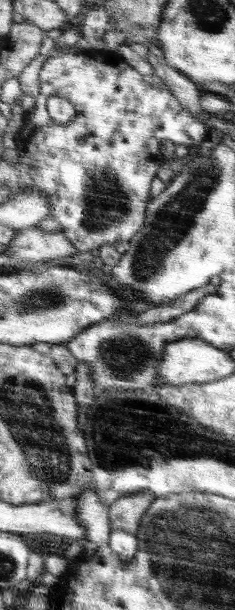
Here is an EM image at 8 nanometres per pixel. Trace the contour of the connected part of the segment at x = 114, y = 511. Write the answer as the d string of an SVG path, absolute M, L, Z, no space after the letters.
M150 492L130 493L109 505L109 527L111 533L117 530L135 534L142 522L145 511L154 501Z

